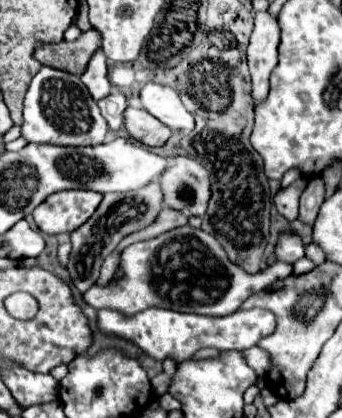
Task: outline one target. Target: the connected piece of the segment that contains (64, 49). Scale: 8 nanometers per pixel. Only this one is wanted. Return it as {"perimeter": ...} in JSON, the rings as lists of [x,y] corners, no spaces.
{"perimeter":[[[96,29],[82,33],[76,41],[62,43],[38,43],[34,49],[34,59],[42,65],[50,65],[54,69],[62,69],[74,75],[82,75],[92,53],[100,47],[100,33]]]}

